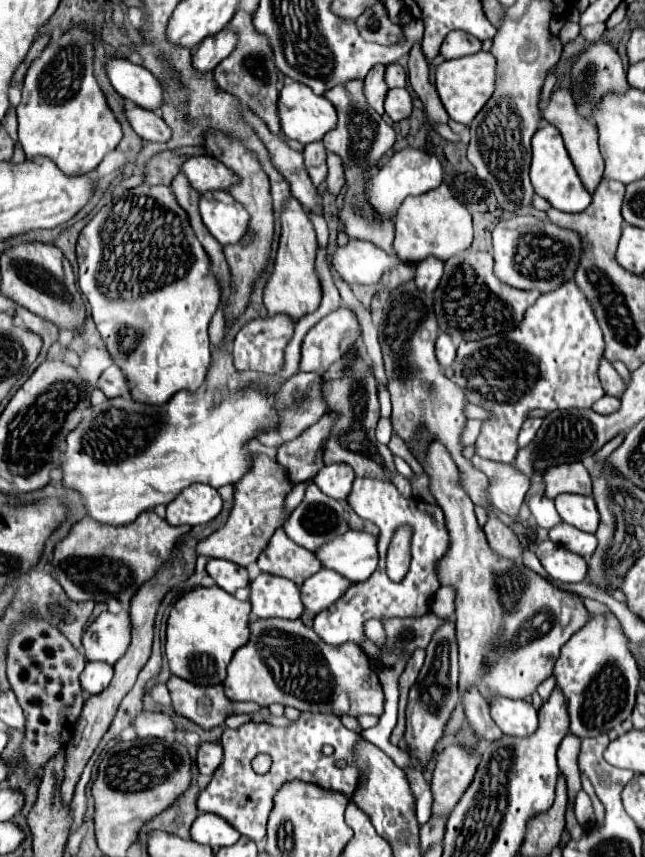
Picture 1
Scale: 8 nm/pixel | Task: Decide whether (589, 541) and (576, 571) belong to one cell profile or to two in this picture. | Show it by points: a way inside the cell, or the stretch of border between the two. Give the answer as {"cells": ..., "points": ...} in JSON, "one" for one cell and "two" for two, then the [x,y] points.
{"cells":"two","points":[[545,537],[557,545],[570,550],[570,552],[581,554],[588,560]]}

